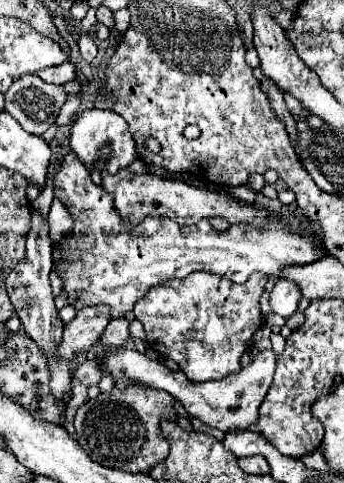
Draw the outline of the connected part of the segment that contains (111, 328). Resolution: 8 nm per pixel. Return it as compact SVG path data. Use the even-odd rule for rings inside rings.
M111 319L105 333L101 335L101 347L105 351L111 351L111 349L119 349L127 343L129 339L129 321L127 319Z

